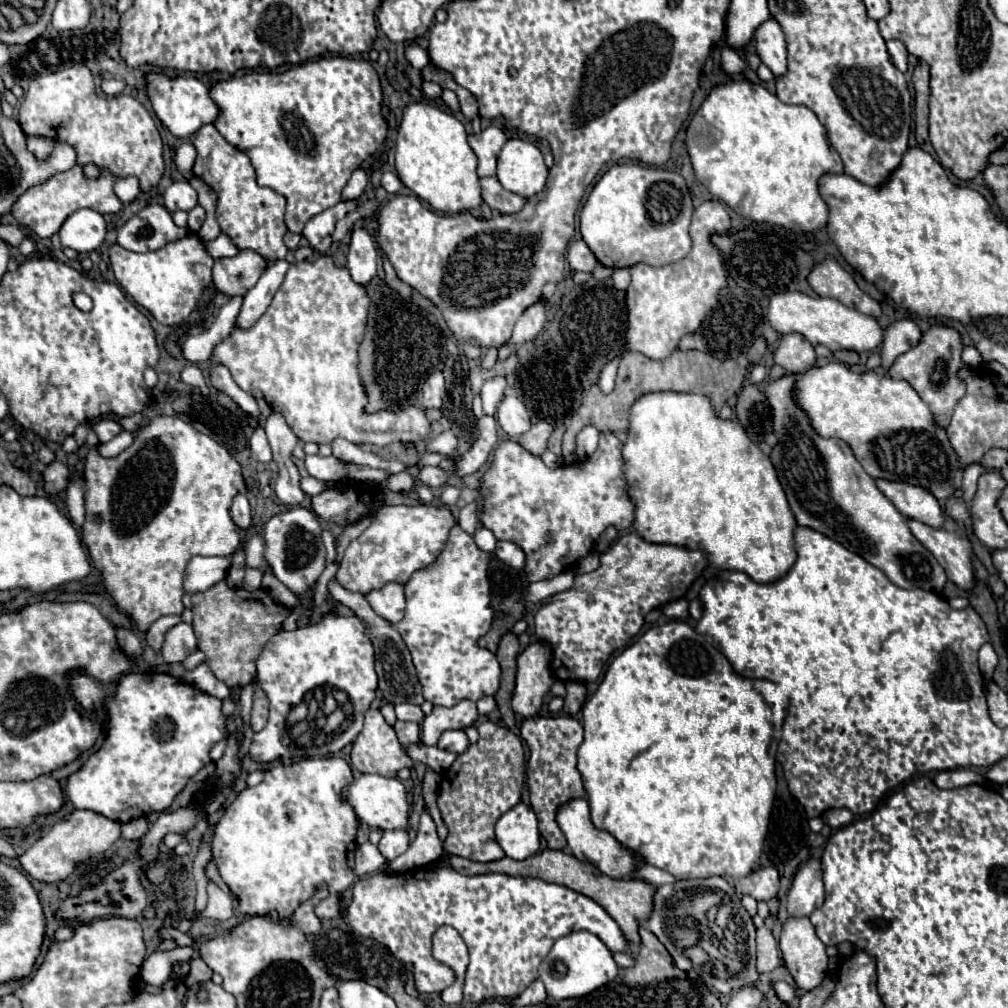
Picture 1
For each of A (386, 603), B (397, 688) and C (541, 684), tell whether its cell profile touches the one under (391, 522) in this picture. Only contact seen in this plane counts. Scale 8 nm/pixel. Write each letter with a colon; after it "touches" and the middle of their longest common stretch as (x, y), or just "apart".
A: touches (384, 585)
B: touches (347, 588)
C: apart

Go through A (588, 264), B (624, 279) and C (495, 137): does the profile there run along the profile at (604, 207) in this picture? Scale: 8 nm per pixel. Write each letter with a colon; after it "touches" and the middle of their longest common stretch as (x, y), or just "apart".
A: touches (589, 248)
B: touches (621, 267)
C: apart

